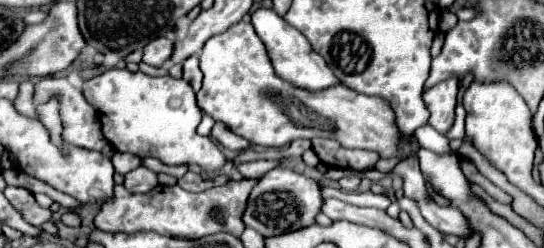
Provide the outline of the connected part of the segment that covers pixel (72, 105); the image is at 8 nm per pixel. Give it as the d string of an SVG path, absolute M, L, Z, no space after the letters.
M46 78L36 84L36 104L58 94L62 100L64 140L78 148L102 150L106 140L100 130L98 112L86 102L84 94L68 84L66 78Z

